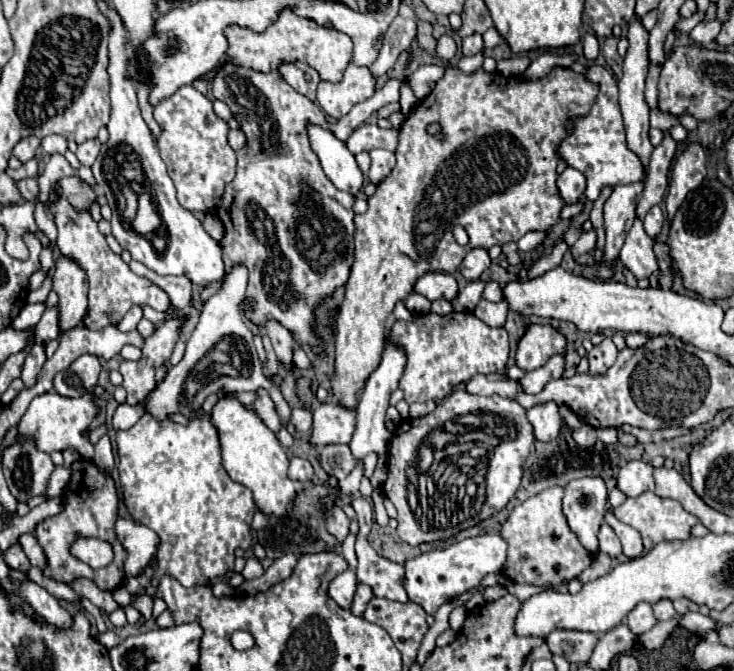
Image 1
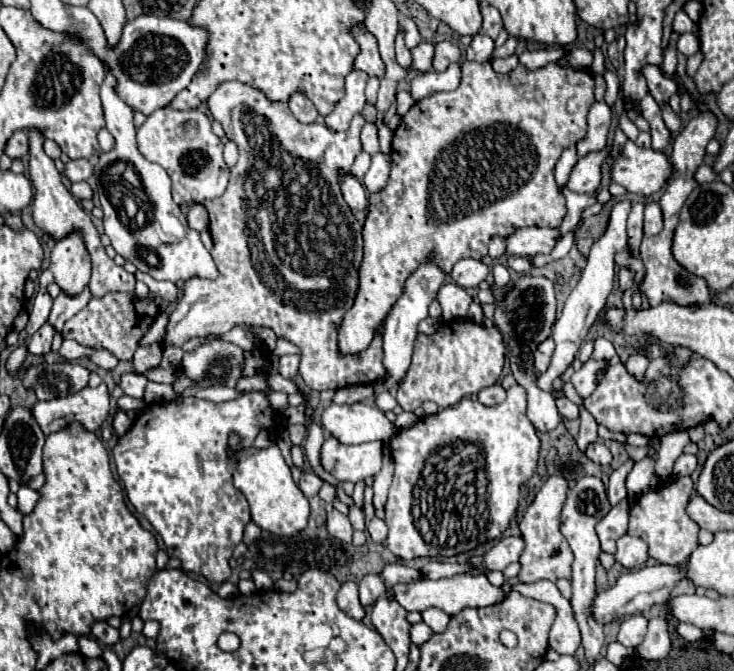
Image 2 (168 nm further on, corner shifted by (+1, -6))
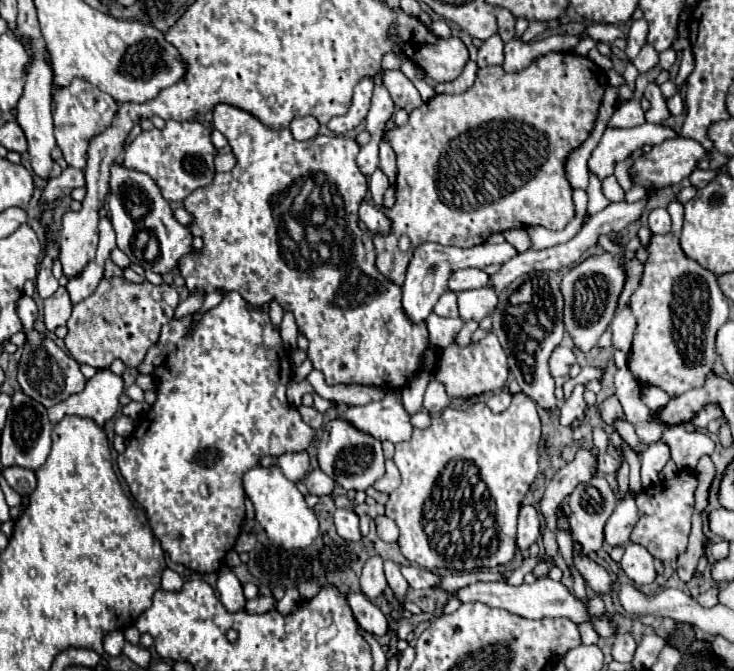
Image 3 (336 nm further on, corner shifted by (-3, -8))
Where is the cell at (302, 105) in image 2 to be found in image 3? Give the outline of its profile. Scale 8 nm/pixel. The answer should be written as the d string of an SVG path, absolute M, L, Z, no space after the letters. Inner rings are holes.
M305 116L305 118L295 118L289 128L291 128L291 132L293 132L293 136L297 140L309 140L309 138L317 136L319 122L315 118L311 118L311 116Z

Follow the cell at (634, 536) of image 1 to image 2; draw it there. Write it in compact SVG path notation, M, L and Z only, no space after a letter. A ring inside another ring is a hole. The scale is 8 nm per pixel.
M621 536L617 540L617 552L615 552L615 560L629 568L629 570L635 570L635 568L641 568L647 560L649 560L649 554L647 554L647 544L637 538L637 536Z

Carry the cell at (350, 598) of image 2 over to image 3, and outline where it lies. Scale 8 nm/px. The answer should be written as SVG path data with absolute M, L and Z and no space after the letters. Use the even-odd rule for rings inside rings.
M353 592L347 598L351 604L353 616L361 628L365 628L367 632L377 634L377 636L383 636L389 630L389 624L387 624L387 618L383 616L383 612L373 602L369 602L363 596L363 592Z

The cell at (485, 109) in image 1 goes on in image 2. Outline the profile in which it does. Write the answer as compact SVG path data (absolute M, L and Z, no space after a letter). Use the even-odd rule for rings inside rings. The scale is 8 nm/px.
M465 60L461 64L463 70L463 80L461 86L453 92L437 92L433 96L427 96L423 100L419 100L401 120L399 128L393 132L393 150L391 150L391 178L389 184L377 192L371 194L369 198L369 212L367 212L367 220L363 226L363 240L365 240L365 248L363 248L363 264L359 268L359 292L357 292L357 300L353 304L353 308L345 314L343 324L339 328L339 350L343 354L357 354L361 350L365 350L369 346L369 342L373 340L373 332L375 328L379 328L385 320L385 316L389 314L389 310L393 308L393 304L397 302L397 296L401 296L403 292L403 284L407 280L407 276L413 274L413 268L417 268L417 264L425 262L425 256L429 252L435 252L437 256L437 264L441 264L441 268L445 268L445 272L451 272L453 264L461 258L481 258L487 254L487 244L491 240L491 236L503 236L507 238L509 234L513 234L517 228L523 226L547 226L547 228L559 228L561 220L567 214L565 208L565 196L561 192L561 188L557 186L555 178L553 178L553 168L557 158L561 156L561 152L569 146L575 144L579 138L585 138L587 132L587 112L591 108L591 104L595 102L593 98L593 88L595 88L595 80L593 74L585 72L585 70L575 70L569 66L559 66L557 62L551 62L547 66L541 66L537 70L527 70L523 64L519 64L513 72L509 74L499 74L491 68L491 62L469 62Z

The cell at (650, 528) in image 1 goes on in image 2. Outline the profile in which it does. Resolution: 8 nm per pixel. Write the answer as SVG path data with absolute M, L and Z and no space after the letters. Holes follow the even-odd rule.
M685 476L685 478L675 478L655 490L649 490L633 502L627 534L645 540L649 544L649 556L659 564L677 566L685 558L689 558L689 554L699 546L697 544L699 526L687 514L687 504L691 494L693 494L693 480L691 476Z

